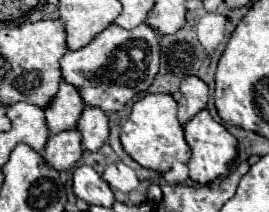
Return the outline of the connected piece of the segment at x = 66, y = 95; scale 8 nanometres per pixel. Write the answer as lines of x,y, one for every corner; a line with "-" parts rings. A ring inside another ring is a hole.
61,82
57,96
49,102
49,106
45,110
45,120
47,120
49,132
59,134
63,130
73,130
77,126
81,112
83,112
83,104
81,104
77,88

